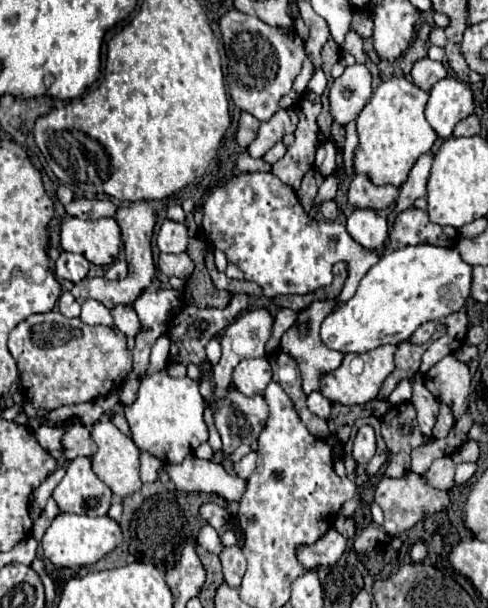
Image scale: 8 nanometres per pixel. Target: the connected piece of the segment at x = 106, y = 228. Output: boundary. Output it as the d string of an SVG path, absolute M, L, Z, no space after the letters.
M67 217L61 225L61 247L71 253L83 255L93 265L111 265L121 249L121 229L115 219L103 217L95 221L85 221L79 217Z

